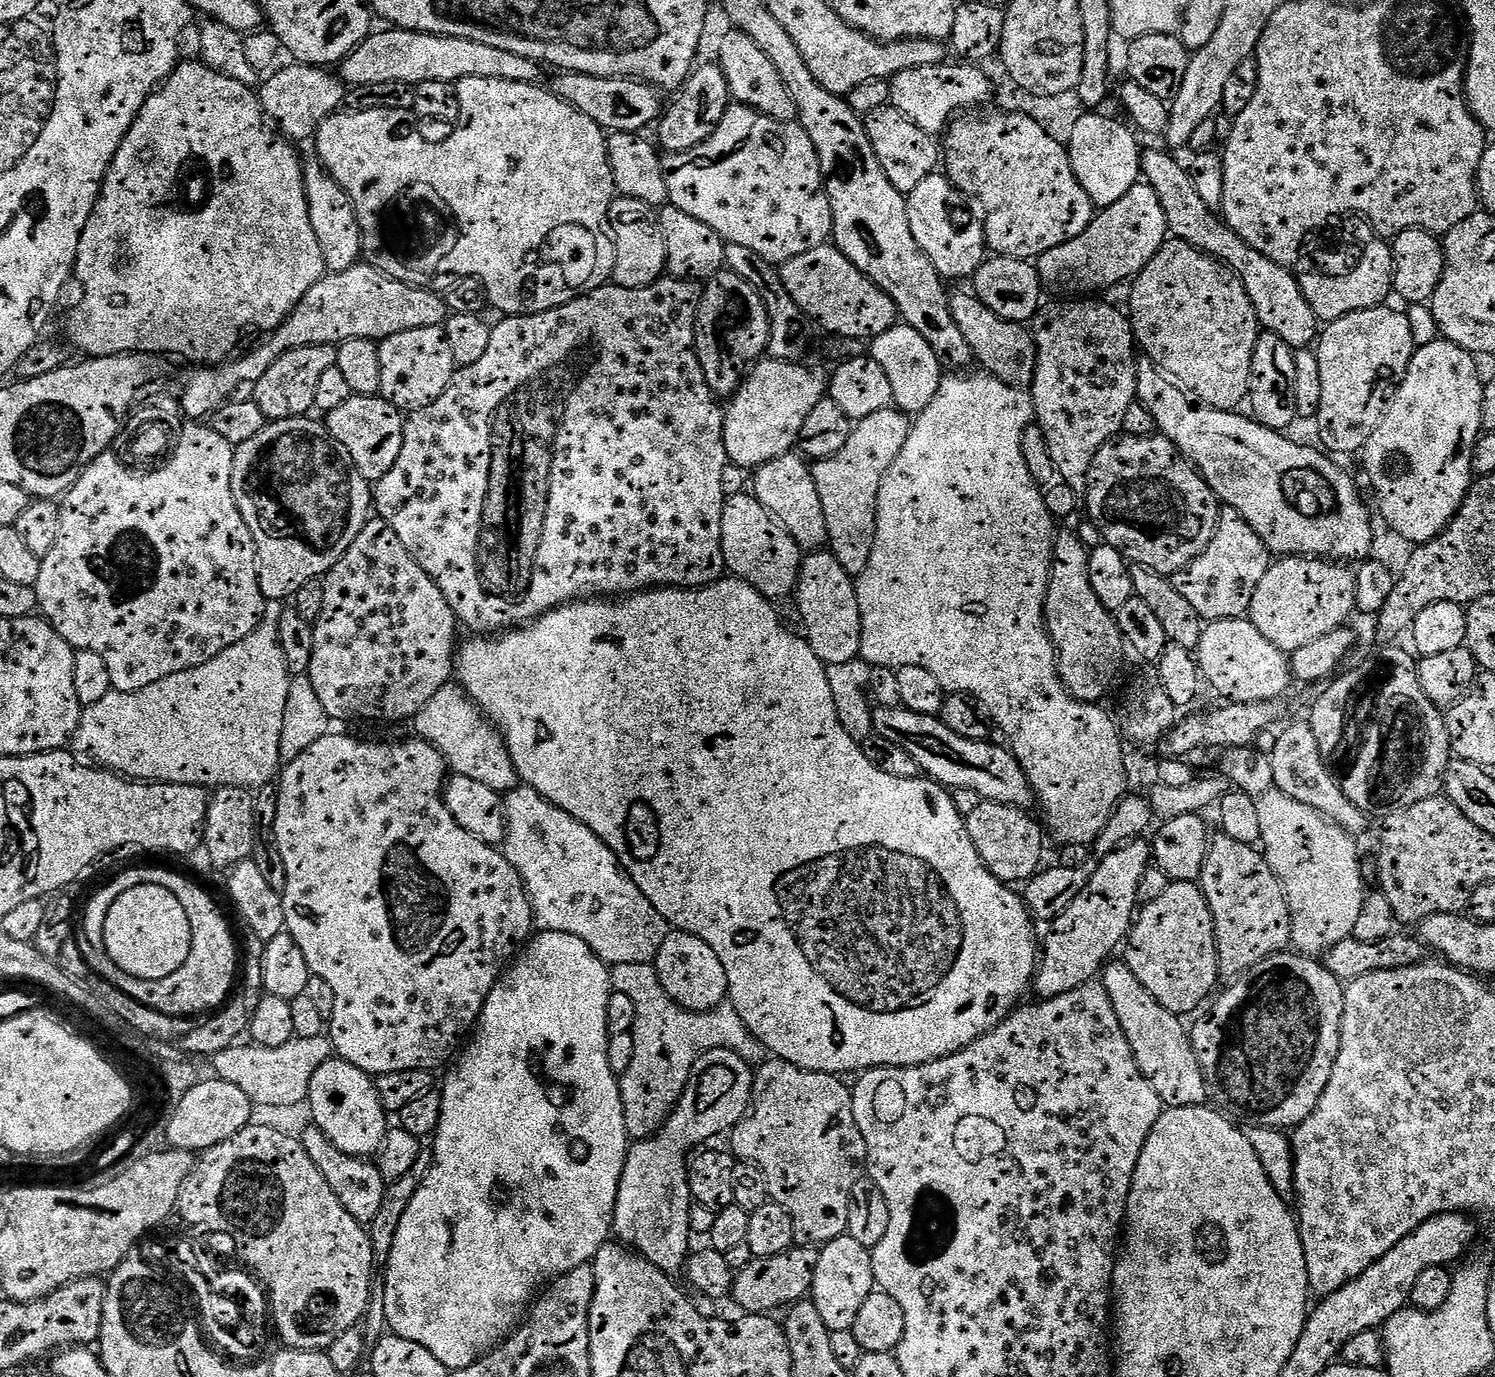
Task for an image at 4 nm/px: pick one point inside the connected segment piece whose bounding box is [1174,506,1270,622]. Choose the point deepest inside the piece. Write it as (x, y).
(1219, 585)

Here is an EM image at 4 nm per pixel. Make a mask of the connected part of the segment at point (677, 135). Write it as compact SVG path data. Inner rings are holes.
M719 63L702 64L684 81L678 92L680 98L669 110L667 107L655 125L654 131L657 136L655 139L665 153L694 150L699 144L706 142L706 138L710 138L710 134L714 134L718 122L722 122L722 118L726 114L730 97L724 72L720 69Z

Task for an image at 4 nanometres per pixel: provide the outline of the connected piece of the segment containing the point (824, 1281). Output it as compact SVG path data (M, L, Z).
M845 1234L819 1249L810 1302L818 1310L822 1322L826 1322L829 1332L852 1331L854 1322L858 1318L858 1310L862 1310L866 1298L870 1298L875 1288L872 1254L869 1248L862 1246L862 1242L854 1242L854 1238Z

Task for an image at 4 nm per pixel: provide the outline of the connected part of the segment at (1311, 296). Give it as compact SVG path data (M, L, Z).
M1363 218L1348 224L1348 240L1352 240L1352 248L1360 252L1360 256L1352 256L1352 260L1360 260L1360 268L1352 268L1352 276L1303 274L1299 277L1302 294L1306 302L1310 302L1310 310L1314 310L1317 321L1331 322L1358 310L1383 305L1387 301L1384 299L1393 295L1392 250L1389 241L1377 236L1372 225Z

